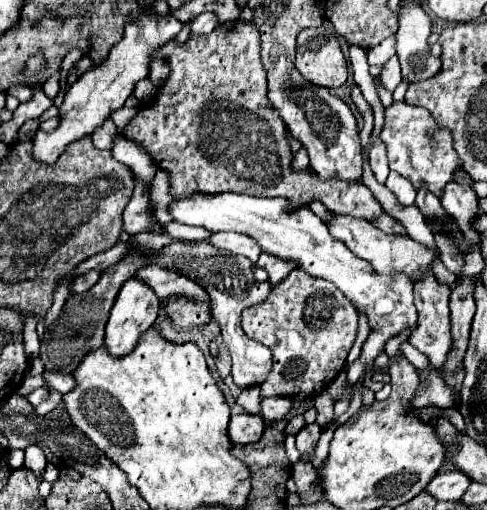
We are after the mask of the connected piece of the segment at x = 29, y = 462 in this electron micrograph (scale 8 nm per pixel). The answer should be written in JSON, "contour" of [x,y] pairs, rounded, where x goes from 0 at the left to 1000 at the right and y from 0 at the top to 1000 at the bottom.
{"contour":[[[78,873],[53,876],[49,912],[53,912],[78,939],[86,939],[86,927],[90,927],[90,916],[94,916],[94,892],[90,892],[90,884],[86,884]]]}

